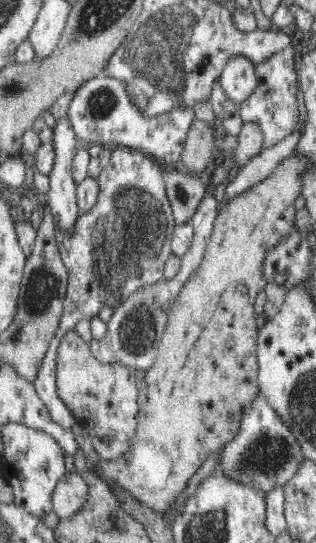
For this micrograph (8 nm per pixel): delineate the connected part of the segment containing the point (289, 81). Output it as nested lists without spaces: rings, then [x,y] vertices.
[[[290,44],[286,49],[274,53],[271,60],[258,63],[255,66],[257,75],[257,89],[254,93],[241,104],[240,115],[243,123],[253,121],[258,123],[263,132],[263,148],[272,148],[282,141],[290,129],[298,126],[300,113],[298,112],[298,77],[296,67],[294,66],[296,50],[294,45]]]

